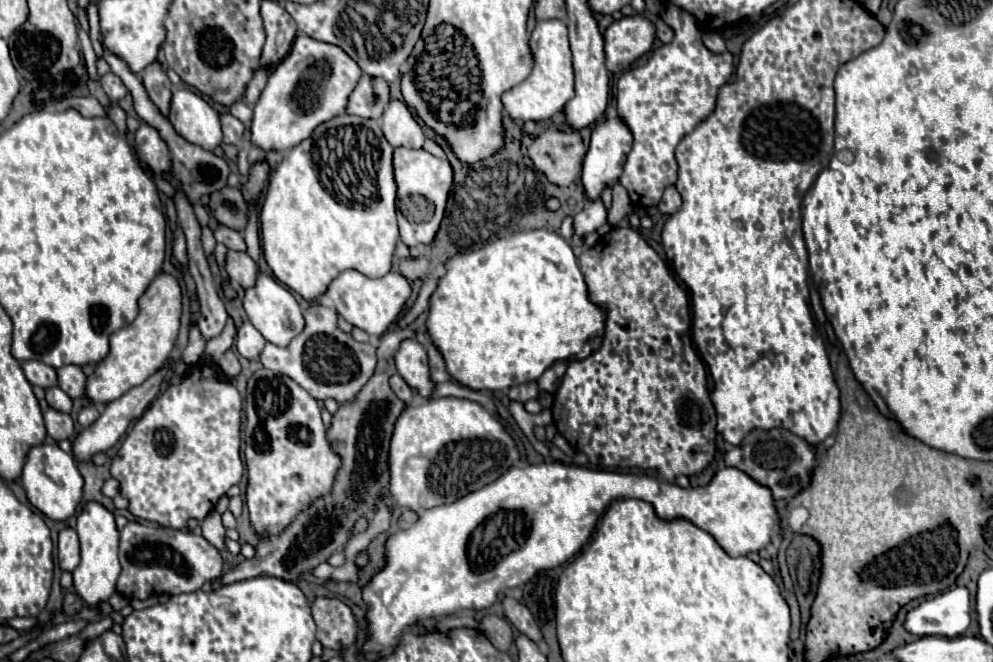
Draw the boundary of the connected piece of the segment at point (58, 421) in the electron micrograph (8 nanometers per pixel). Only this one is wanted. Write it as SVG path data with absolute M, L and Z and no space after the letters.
M48 408L44 412L44 426L48 430L48 436L54 440L64 440L74 434L74 420L70 418L70 414L58 412L54 408Z

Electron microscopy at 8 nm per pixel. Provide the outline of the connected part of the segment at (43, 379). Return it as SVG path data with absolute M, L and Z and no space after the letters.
M28 360L22 364L22 370L24 370L24 376L30 384L34 386L42 386L42 388L50 388L50 386L56 386L56 370L44 362L38 362L38 360Z

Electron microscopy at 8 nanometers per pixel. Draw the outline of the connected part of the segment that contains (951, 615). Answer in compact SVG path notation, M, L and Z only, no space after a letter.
M952 586L906 612L904 630L914 636L956 638L970 626L970 598L966 586Z

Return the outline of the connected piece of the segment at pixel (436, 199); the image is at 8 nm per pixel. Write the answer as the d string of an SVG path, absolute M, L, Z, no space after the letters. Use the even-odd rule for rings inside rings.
M394 148L394 180L398 186L396 208L398 208L398 226L400 240L412 248L418 244L430 244L440 230L440 222L446 212L448 194L454 182L454 170L446 158L436 158L424 148Z

